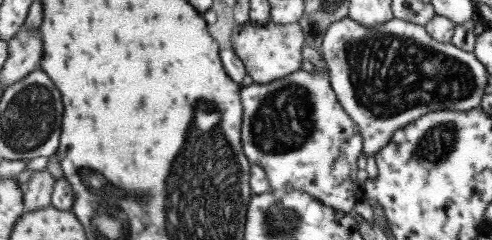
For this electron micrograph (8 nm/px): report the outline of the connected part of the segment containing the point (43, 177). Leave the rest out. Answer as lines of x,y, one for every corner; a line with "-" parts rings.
46,169
35,171
25,187
25,210
31,212
51,205
56,181
56,177

